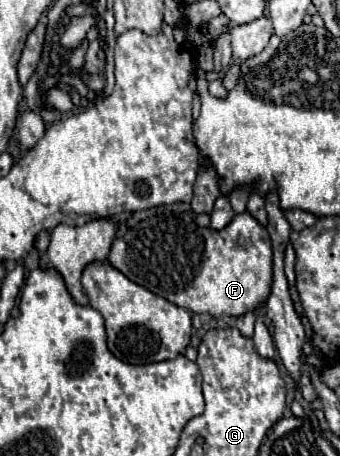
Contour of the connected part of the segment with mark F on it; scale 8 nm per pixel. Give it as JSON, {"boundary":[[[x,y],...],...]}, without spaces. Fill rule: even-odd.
{"boundary":[[[190,212],[180,214],[156,214],[152,218],[146,218],[120,238],[114,240],[108,262],[118,268],[126,278],[132,282],[144,286],[146,290],[170,300],[176,306],[182,306],[186,310],[192,310],[196,314],[212,314],[212,316],[242,316],[248,310],[258,308],[268,292],[272,282],[272,244],[266,228],[258,224],[256,218],[252,218],[248,212],[236,214],[228,228],[224,230],[212,230],[212,228],[200,228],[190,218]]]}

